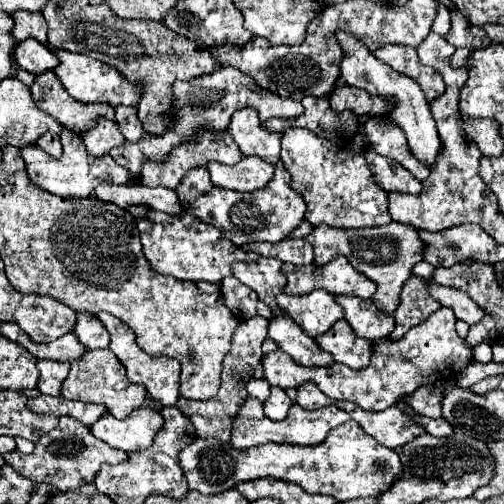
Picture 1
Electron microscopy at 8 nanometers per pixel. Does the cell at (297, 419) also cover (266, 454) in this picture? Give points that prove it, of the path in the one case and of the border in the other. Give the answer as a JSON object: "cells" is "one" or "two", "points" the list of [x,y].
{"cells":"two","points":[[230,442],[238,450],[255,448],[269,443],[306,446],[320,445],[335,427],[339,427],[339,425],[343,425],[343,423],[351,419]]}

